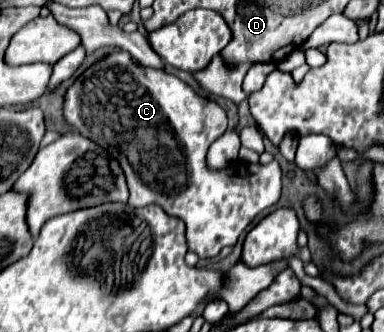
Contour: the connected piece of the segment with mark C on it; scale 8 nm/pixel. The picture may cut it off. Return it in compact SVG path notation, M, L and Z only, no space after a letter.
M118 50L108 54L94 68L104 72L104 90L100 82L92 82L92 70L78 78L66 92L64 116L86 138L108 150L122 166L130 190L128 204L134 208L158 204L168 216L180 218L186 224L188 250L194 250L198 258L214 258L224 246L234 246L242 230L268 206L276 204L282 188L282 170L276 160L270 164L250 164L236 160L232 166L212 170L206 164L206 152L210 144L226 132L226 112L214 102L202 100L188 84L164 70L148 70L138 66L130 54Z

